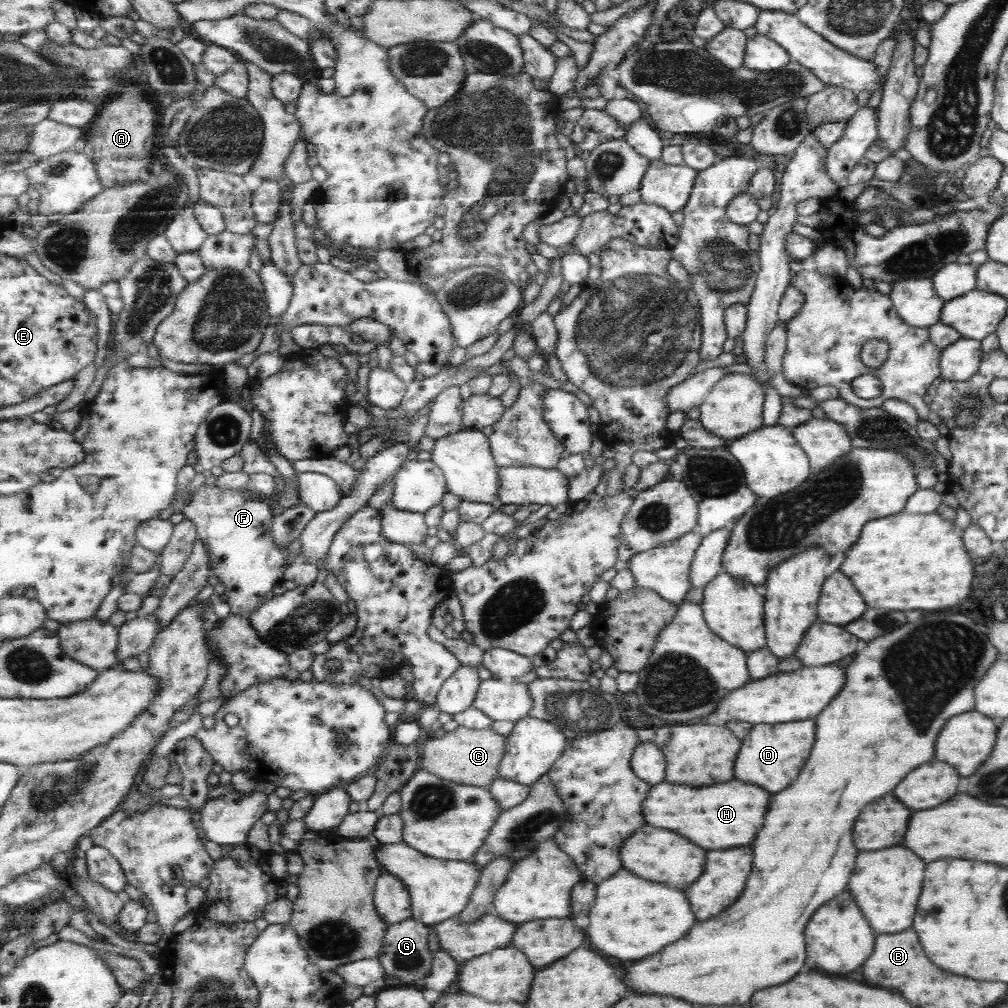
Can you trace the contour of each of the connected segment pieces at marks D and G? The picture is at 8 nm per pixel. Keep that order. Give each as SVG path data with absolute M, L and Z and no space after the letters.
M813 719L752 726L743 738L743 748L739 748L739 760L735 760L735 778L759 784L759 788L767 792L779 792L797 776L811 750L815 730Z
M413 917L389 926L384 947L378 959L391 976L397 976L399 980L403 980L403 985L420 986L432 971L434 955L429 952L429 927L430 925L423 924Z

